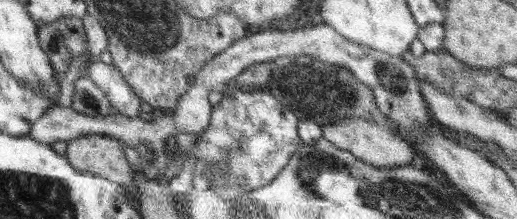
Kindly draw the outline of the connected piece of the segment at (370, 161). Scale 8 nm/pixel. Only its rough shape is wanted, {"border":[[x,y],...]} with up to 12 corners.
{"border":[[362,118],[322,126],[322,137],[376,167],[411,164],[416,149]]}

